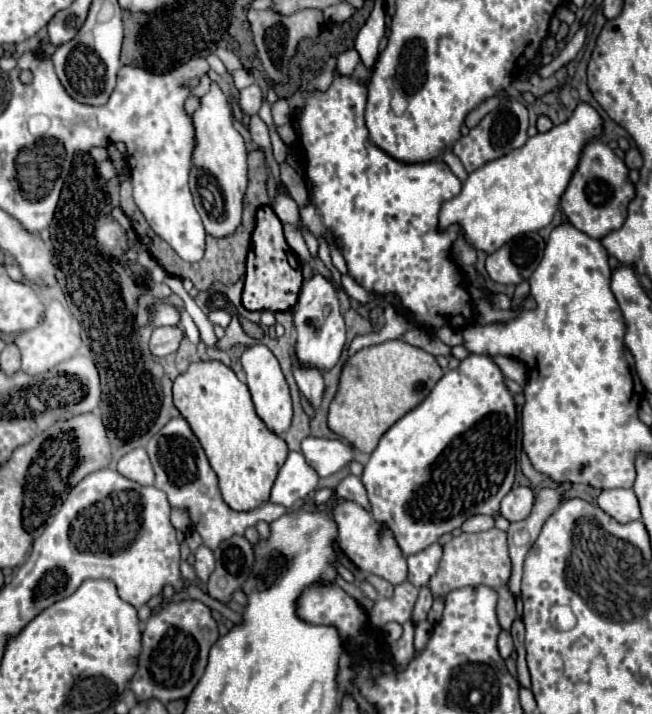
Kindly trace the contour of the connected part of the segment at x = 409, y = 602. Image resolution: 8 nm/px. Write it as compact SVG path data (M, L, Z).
M408 581L396 585L392 599L378 599L374 609L368 613L368 621L372 627L382 629L386 623L394 621L404 625L410 619L410 611L414 609L418 591L410 587Z

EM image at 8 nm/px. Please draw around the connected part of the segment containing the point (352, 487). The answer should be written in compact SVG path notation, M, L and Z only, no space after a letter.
M348 475L346 479L342 479L340 485L336 487L336 495L338 497L344 497L348 501L354 501L360 507L364 507L366 511L370 511L370 501L368 501L368 495L366 495L366 487L360 481L360 477Z

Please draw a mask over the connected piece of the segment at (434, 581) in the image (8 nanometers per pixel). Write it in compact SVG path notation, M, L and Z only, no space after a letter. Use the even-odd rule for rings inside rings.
M488 529L482 533L462 533L444 545L444 555L438 565L436 575L430 579L430 591L434 599L446 597L450 591L468 587L468 585L488 585L498 593L498 623L502 629L510 629L512 621L516 619L514 599L506 589L506 581L510 577L510 557L506 545L506 533L500 529Z

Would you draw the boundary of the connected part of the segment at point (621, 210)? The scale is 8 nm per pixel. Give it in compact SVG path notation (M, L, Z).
M596 139L588 143L582 151L580 165L566 193L562 195L562 209L576 229L584 231L594 239L600 239L606 233L622 227L628 215L628 203L634 197L636 197L636 189L628 177L628 167L608 145Z

